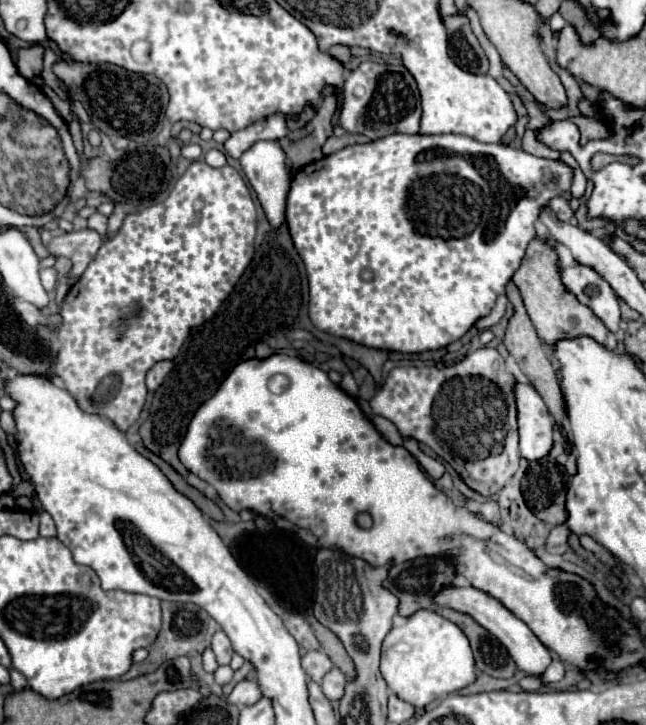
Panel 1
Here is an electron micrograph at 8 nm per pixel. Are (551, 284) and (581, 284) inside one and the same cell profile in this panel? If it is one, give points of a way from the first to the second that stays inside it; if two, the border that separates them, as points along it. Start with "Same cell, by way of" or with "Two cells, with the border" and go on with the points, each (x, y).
Two cells, with the border (562, 271), (561, 279), (565, 287), (571, 293), (574, 293), (581, 303), (588, 305), (593, 310), (593, 313), (607, 326), (607, 329), (616, 335)

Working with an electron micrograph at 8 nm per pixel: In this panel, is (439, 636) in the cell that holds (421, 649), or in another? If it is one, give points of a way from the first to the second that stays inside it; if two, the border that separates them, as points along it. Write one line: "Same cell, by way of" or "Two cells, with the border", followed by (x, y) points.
Same cell, by way of (430, 643)

